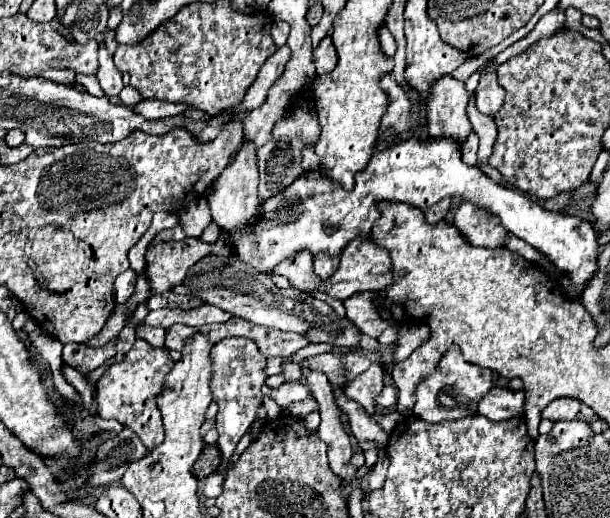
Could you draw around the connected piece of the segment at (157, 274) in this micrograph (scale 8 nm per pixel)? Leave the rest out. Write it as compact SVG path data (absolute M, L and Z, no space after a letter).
M186 237L184 241L162 241L160 245L154 245L146 253L148 263L148 279L152 285L152 293L164 293L174 285L180 285L186 271L202 257L206 255L218 255L228 257L230 247L226 245L226 239L218 239L214 245L204 243L202 239Z

